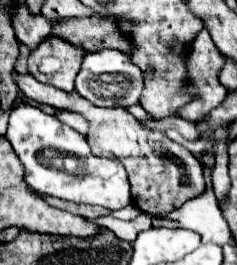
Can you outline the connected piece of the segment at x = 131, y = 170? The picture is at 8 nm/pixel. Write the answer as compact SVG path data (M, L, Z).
M33 75L17 77L17 87L25 93L25 97L29 97L37 103L81 113L89 123L87 141L89 141L93 155L105 157L105 159L117 159L123 163L123 167L127 169L127 175L129 175L133 203L143 213L147 213L151 217L169 215L169 213L177 211L187 199L193 199L193 197L205 193L201 159L197 155L193 155L189 149L185 149L183 145L171 141L163 131L153 131L153 129L145 127L127 109L97 107L87 99L81 99L81 95L77 95L75 91L71 91L71 93L57 91L57 87L43 85L37 79L33 79Z

